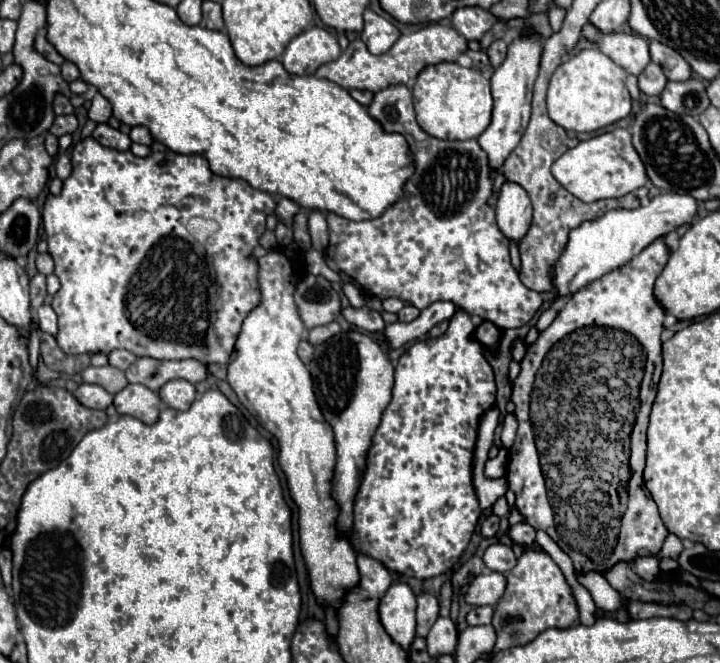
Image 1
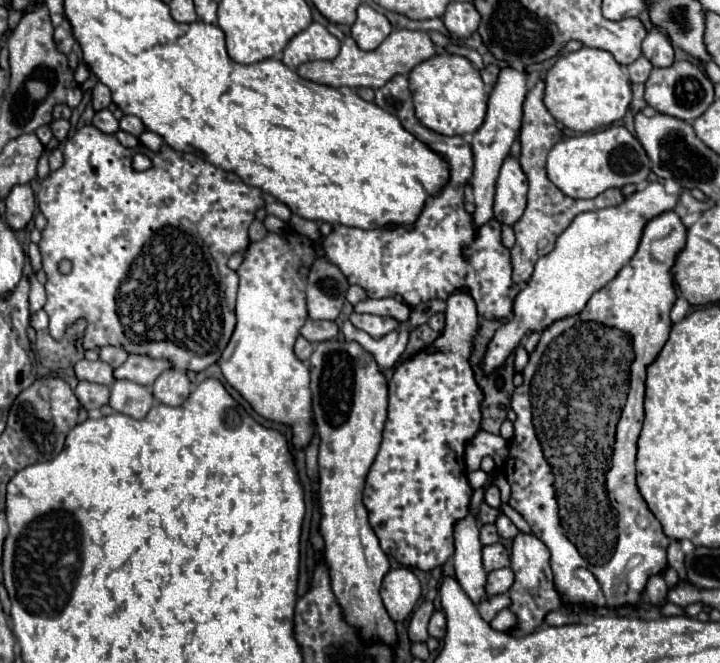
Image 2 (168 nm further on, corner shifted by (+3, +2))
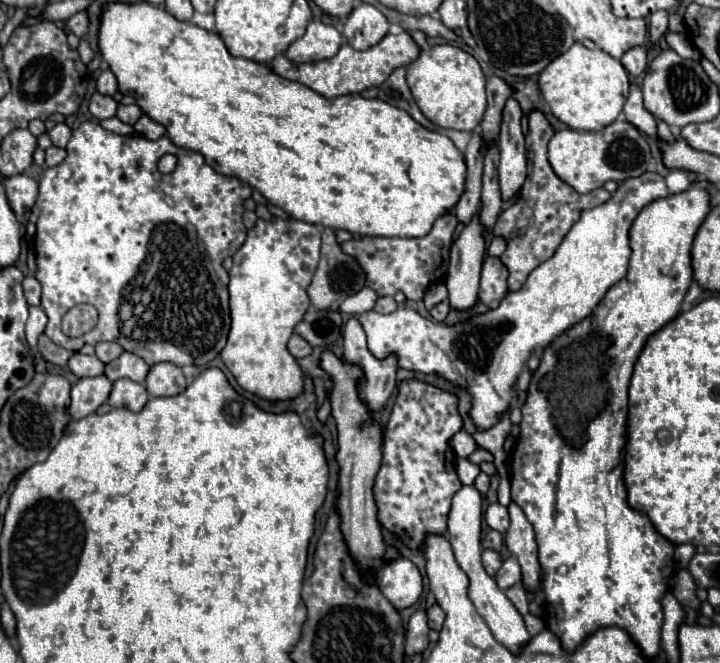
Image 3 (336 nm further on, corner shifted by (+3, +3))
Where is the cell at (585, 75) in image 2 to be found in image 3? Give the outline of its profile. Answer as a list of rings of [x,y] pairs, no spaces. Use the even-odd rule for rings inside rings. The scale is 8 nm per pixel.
[[[574,43],[566,53],[556,57],[538,77],[542,97],[550,105],[554,117],[574,131],[600,131],[616,121],[626,103],[630,83],[622,63],[602,49],[588,49]]]

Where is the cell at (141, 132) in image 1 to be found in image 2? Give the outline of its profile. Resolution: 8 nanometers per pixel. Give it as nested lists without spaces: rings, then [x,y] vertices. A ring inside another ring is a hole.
[[[122,116],[120,118],[120,128],[128,134],[134,134],[134,136],[140,136],[144,132],[144,124],[138,116]]]

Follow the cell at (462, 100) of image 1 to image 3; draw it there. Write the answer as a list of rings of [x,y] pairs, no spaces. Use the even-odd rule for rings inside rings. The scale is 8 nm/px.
[[[434,45],[408,65],[406,79],[416,105],[434,125],[456,131],[474,131],[480,125],[486,111],[486,77],[470,53],[454,45]]]

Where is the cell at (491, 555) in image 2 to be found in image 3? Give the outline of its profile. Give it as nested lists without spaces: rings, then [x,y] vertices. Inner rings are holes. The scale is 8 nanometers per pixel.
[[[484,549],[484,553],[482,553],[482,565],[484,565],[486,573],[488,573],[490,577],[494,577],[496,571],[500,569],[500,565],[502,565],[500,553],[494,551],[494,549]]]

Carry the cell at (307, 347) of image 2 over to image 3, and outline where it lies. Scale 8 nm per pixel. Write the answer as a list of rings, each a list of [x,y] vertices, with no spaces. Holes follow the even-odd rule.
[[[292,335],[290,337],[290,341],[288,341],[288,351],[296,357],[296,359],[304,359],[304,357],[308,357],[310,353],[312,353],[312,347],[300,337],[300,335]]]

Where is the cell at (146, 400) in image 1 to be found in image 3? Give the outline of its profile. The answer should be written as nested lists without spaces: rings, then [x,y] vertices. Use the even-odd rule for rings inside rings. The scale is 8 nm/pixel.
[[[118,379],[118,381],[114,381],[108,403],[112,407],[126,407],[126,409],[138,413],[148,403],[148,391],[144,385],[132,381],[132,379]]]

